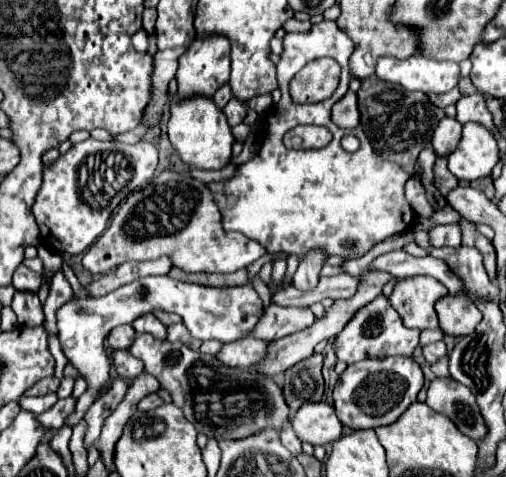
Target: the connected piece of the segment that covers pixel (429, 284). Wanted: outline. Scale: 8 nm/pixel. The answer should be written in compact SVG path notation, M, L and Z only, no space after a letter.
M433 277L403 279L395 285L389 303L401 315L405 327L413 329L437 329L439 319L433 309L439 297L447 295L445 287Z

